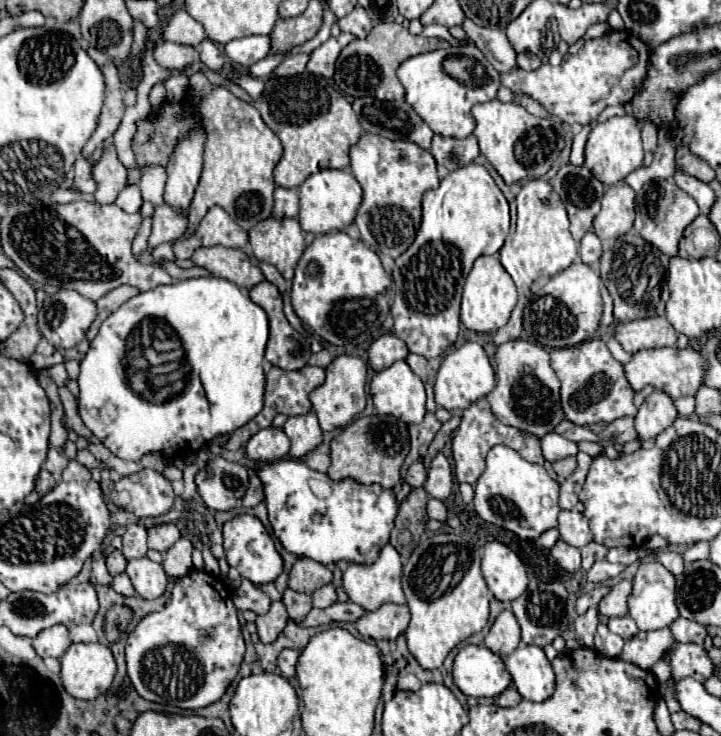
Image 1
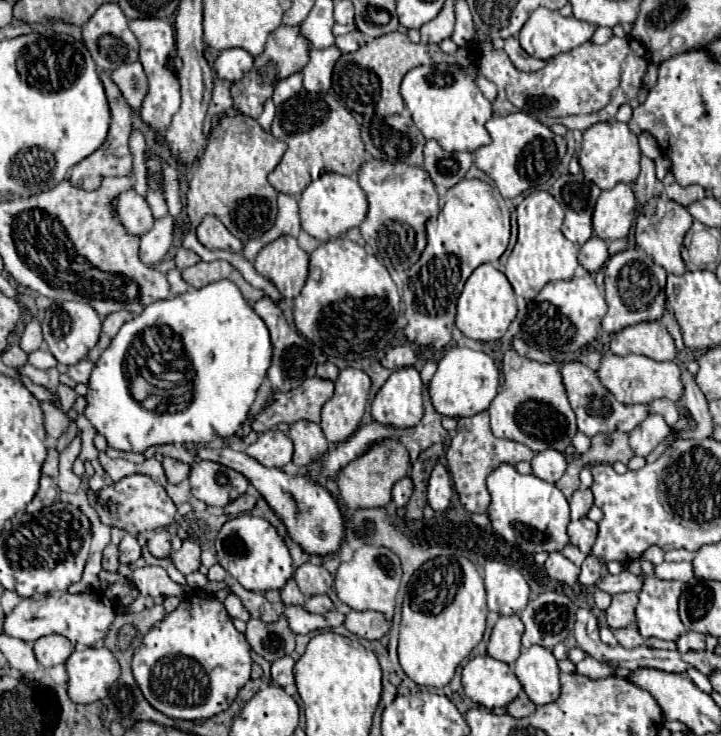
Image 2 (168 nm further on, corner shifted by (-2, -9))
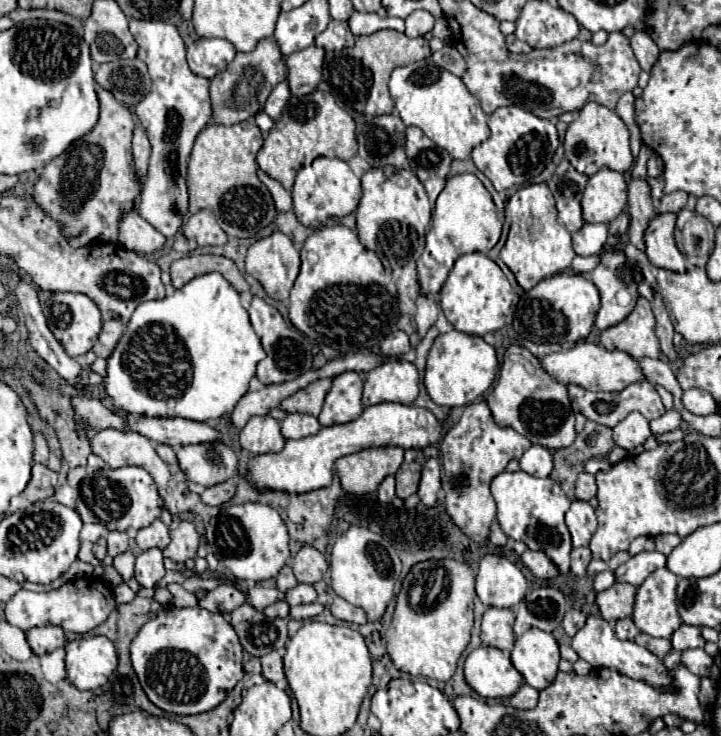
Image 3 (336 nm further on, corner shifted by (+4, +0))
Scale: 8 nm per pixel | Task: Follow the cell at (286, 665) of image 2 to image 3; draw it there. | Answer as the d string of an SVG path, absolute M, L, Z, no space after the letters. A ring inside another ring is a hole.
M271 651L267 655L261 657L261 665L263 665L263 677L271 683L279 683L281 679L285 679L283 673L283 659L277 651Z

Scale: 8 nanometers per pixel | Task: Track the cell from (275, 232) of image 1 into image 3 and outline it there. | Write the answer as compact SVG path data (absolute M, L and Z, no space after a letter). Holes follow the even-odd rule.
M275 231L269 237L263 237L263 239L255 241L249 247L247 259L245 259L247 273L253 275L255 279L259 279L259 283L263 285L263 289L267 291L269 297L279 299L279 301L285 301L289 297L289 291L291 291L291 287L293 287L293 283L295 283L295 279L299 275L299 265L301 265L299 251L295 249L291 237L287 237L281 231Z

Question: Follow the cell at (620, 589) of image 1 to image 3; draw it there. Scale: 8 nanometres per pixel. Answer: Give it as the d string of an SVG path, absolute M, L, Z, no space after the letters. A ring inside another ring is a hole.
M615 583L609 589L597 593L597 605L605 621L627 619L633 613L635 587L629 583Z

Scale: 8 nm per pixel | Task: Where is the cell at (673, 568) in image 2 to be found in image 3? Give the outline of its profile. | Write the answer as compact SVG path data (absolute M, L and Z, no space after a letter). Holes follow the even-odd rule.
M651 551L651 553L639 553L633 555L629 561L625 561L623 565L619 565L615 569L615 579L619 583L631 583L635 587L639 587L639 583L643 583L647 579L647 575L651 575L651 571L665 567L667 565L667 555L659 553L659 551Z

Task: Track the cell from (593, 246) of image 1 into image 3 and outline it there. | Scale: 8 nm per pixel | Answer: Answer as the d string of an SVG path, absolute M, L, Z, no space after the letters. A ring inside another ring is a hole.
M585 223L577 233L573 233L573 247L575 253L581 257L597 255L603 249L603 243L607 243L607 225L603 223Z

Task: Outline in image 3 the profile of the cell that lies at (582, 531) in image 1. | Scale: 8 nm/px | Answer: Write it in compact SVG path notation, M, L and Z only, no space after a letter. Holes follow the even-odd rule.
M575 499L571 503L571 509L565 515L565 521L567 521L567 527L569 527L571 537L573 537L573 547L589 545L589 539L597 529L595 509L587 501Z

